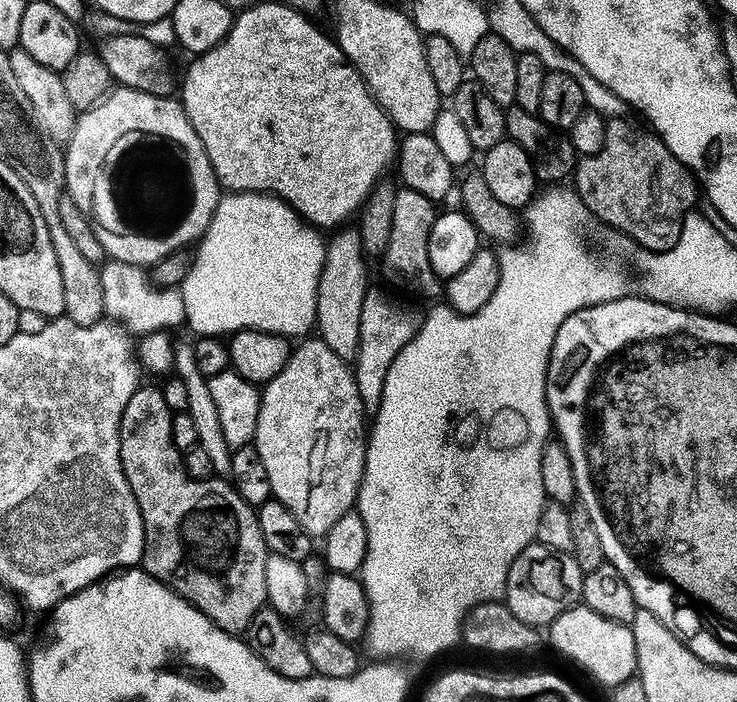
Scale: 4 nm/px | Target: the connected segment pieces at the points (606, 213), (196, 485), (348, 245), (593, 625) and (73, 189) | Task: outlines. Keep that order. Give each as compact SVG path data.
M612 118L606 126L606 142L598 154L580 156L574 173L574 191L593 217L609 224L616 232L629 236L634 243L646 252L665 252L678 242L682 234L684 219L697 207L698 181L689 168L661 142L660 137L647 127L639 128L628 118Z
M141 383L140 387L130 394L130 402L122 410L120 419L120 457L122 458L122 470L126 474L126 482L130 482L130 490L140 507L142 522L144 523L144 558L142 561L143 571L156 580L161 580L165 586L179 594L186 602L190 602L200 613L210 621L216 624L223 632L233 634L247 633L250 626L250 618L258 614L258 610L265 607L267 601L266 590L266 558L269 554L266 542L262 538L262 530L258 526L256 517L256 508L244 501L231 483L224 478L209 478L207 480L195 480L186 474L184 469L184 458L182 453L174 446L174 438L170 438L170 422L172 421L173 412L170 406L166 406L166 401L162 398L162 390L155 383Z
M344 226L333 231L327 237L322 252L324 265L320 277L316 280L316 307L314 309L314 332L338 358L355 361L358 354L358 325L362 322L362 302L370 290L366 255L362 246L360 229L356 226Z
M583 606L568 608L550 625L552 631L552 644L568 660L573 660L580 668L585 668L600 684L615 686L633 679L637 675L636 670L636 643L631 627L627 624L619 624L610 618L602 618L602 614L594 614L594 610Z
M123 86L113 87L104 99L99 100L92 108L85 108L76 117L74 134L68 139L64 154L64 187L66 195L75 202L78 210L90 222L94 234L98 234L98 242L102 242L105 253L111 259L121 260L124 263L137 264L139 266L151 266L162 258L166 258L171 252L179 252L189 247L188 243L199 241L204 231L210 226L214 210L218 206L222 195L220 183L216 180L214 170L210 166L210 158L206 158L206 150L194 134L194 126L190 126L190 118L186 118L184 105L179 99L172 96L155 96L146 94L142 90L134 90Z

